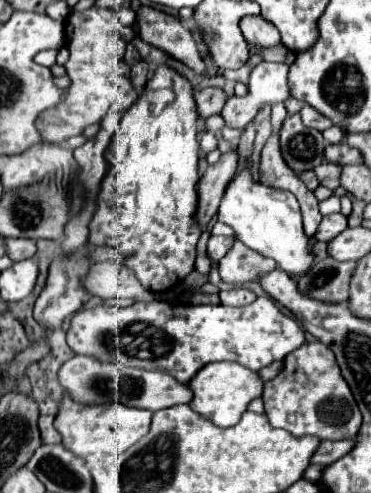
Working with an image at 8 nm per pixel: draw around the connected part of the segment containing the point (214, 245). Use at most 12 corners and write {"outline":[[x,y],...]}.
{"outline":[[213,237],[207,243],[211,259],[221,259],[233,247],[233,237]]}

